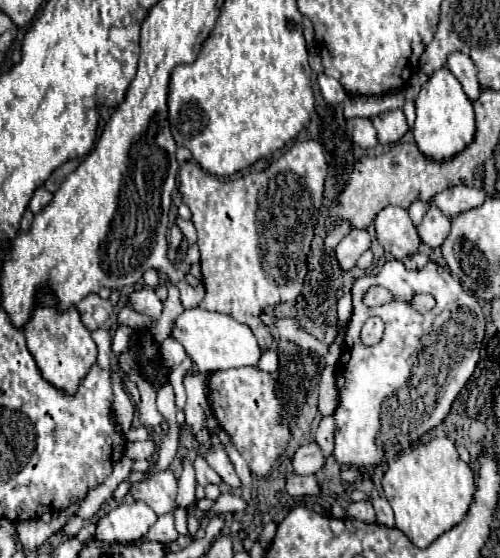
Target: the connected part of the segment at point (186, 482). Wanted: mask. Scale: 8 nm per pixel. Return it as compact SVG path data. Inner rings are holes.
M186 458L186 468L182 470L182 474L180 474L180 478L178 478L176 504L178 504L180 508L186 508L190 502L194 502L194 490L196 490L194 466L192 466L192 462Z

